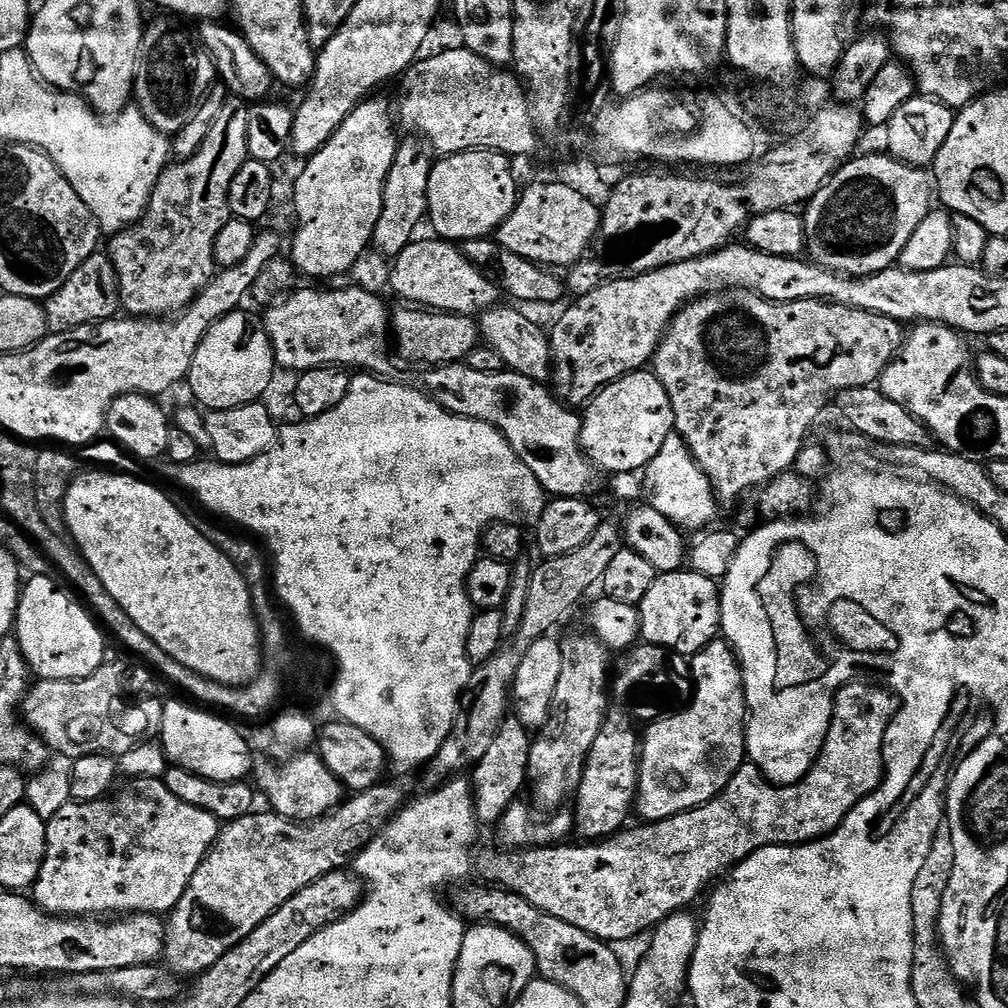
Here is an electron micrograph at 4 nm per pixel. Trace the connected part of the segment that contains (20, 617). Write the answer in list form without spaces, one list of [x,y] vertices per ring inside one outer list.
[[[32,576],[29,580],[27,577],[21,587],[14,635],[33,677],[42,680],[81,680],[90,678],[90,674],[106,662],[105,633],[101,625],[94,619],[93,613],[71,591],[68,592],[63,592],[48,576]]]

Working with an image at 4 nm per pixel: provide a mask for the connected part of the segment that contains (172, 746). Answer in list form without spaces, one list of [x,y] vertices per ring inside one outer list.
[[[169,699],[165,703],[158,733],[158,740],[164,743],[164,752],[172,759],[171,763],[207,780],[244,780],[247,772],[249,775],[253,771],[254,759],[252,760],[252,752],[248,749],[243,734],[231,724],[233,721],[223,715],[201,710],[183,699],[180,700]]]

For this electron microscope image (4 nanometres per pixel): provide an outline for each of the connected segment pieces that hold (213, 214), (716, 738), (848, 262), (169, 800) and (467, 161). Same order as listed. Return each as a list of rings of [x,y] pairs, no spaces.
[[[230,98],[222,106],[222,114],[210,126],[206,142],[188,160],[169,163],[158,178],[152,191],[152,201],[144,211],[144,217],[130,228],[111,237],[112,245],[106,248],[120,283],[120,302],[123,311],[132,318],[168,318],[179,314],[188,303],[212,281],[218,269],[214,258],[214,242],[227,226],[228,195],[230,182],[238,174],[245,160],[249,159],[246,130],[250,126],[249,105],[239,98]]]
[[[714,639],[701,652],[691,657],[690,680],[694,688],[696,684],[696,693],[693,694],[688,708],[674,713],[673,716],[664,716],[661,720],[654,721],[649,726],[648,733],[643,733],[642,743],[639,745],[639,784],[634,803],[635,815],[640,815],[641,821],[665,820],[708,803],[746,763],[748,703],[744,697],[740,664],[727,640]]]
[[[891,154],[883,155],[857,155],[842,165],[820,187],[816,197],[808,201],[802,219],[806,252],[812,263],[845,276],[869,276],[893,267],[899,261],[906,242],[910,242],[910,234],[914,234],[928,213],[933,211],[934,184],[929,173],[923,168],[914,168],[911,164],[895,160]]]
[[[163,779],[136,780],[124,789],[113,791],[102,800],[85,800],[83,802],[70,802],[58,810],[51,820],[47,821],[48,833],[46,834],[46,854],[40,867],[36,883],[30,889],[31,899],[35,900],[38,907],[51,916],[71,916],[73,918],[96,918],[101,914],[131,914],[133,912],[150,912],[153,914],[171,913],[173,906],[182,898],[190,878],[194,878],[194,870],[204,861],[212,845],[220,837],[221,821],[214,818],[206,810],[198,810],[194,806],[186,806],[182,798],[174,798],[170,790],[166,790]]]
[[[463,152],[462,154],[454,154],[453,156],[445,156],[437,159],[432,165],[432,173],[430,174],[430,182],[428,183],[428,214],[427,219],[432,220],[432,228],[437,237],[441,240],[449,242],[465,242],[468,240],[482,240],[491,237],[493,233],[499,229],[502,222],[506,222],[506,218],[510,218],[512,211],[516,209],[518,199],[518,187],[516,188],[516,176],[512,173],[513,161],[507,156],[503,156],[500,152]]]

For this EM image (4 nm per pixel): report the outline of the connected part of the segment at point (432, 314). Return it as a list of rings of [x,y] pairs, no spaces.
[[[400,306],[391,313],[390,332],[394,337],[394,348],[404,360],[423,366],[459,364],[467,361],[481,343],[479,323],[472,316],[461,316],[455,312],[425,310],[419,306]]]

